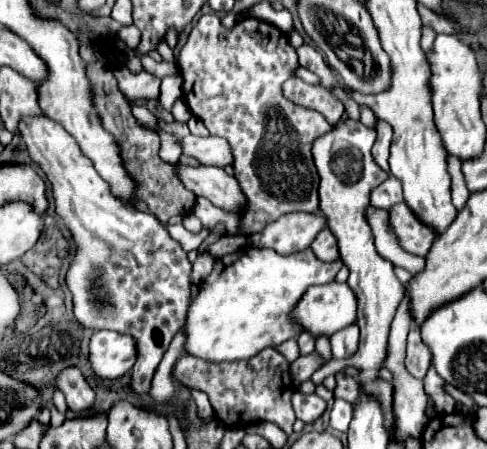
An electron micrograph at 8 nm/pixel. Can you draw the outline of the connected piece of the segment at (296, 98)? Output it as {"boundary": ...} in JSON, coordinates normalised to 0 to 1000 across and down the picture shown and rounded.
{"boundary":[[[595,174],[583,183],[579,200],[591,223],[657,245],[657,254],[665,254],[678,276],[690,276],[690,267],[698,267],[706,254],[706,236],[661,192],[637,192],[616,174]]]}

